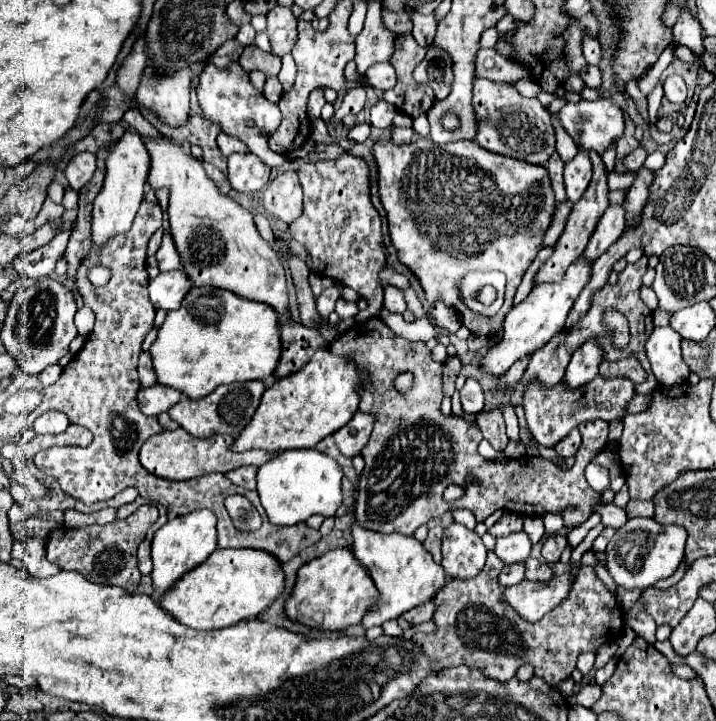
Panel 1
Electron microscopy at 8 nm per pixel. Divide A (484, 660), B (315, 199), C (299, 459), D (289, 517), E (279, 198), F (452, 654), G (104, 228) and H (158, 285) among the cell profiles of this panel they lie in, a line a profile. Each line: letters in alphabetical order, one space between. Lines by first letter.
A F
B
C D
E
G
H

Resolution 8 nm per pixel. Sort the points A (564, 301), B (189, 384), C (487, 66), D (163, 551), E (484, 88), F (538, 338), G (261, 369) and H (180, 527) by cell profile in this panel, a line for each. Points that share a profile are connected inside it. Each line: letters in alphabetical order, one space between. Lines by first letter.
A F
B G
C
D H
E

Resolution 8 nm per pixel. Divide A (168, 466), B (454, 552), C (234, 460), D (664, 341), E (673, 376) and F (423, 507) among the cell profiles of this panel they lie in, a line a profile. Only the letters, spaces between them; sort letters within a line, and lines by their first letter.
A C
B
D E
F

